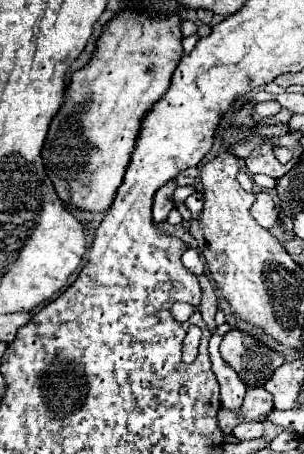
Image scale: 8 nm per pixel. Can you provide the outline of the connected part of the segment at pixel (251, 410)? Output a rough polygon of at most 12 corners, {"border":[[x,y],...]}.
{"border":[[265,387],[247,389],[241,407],[245,421],[255,421],[273,409]]}

